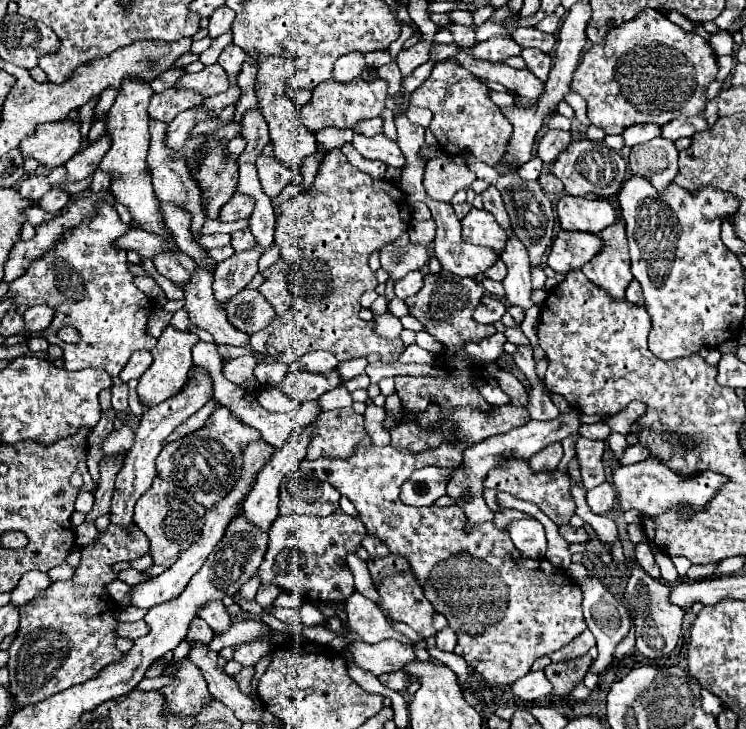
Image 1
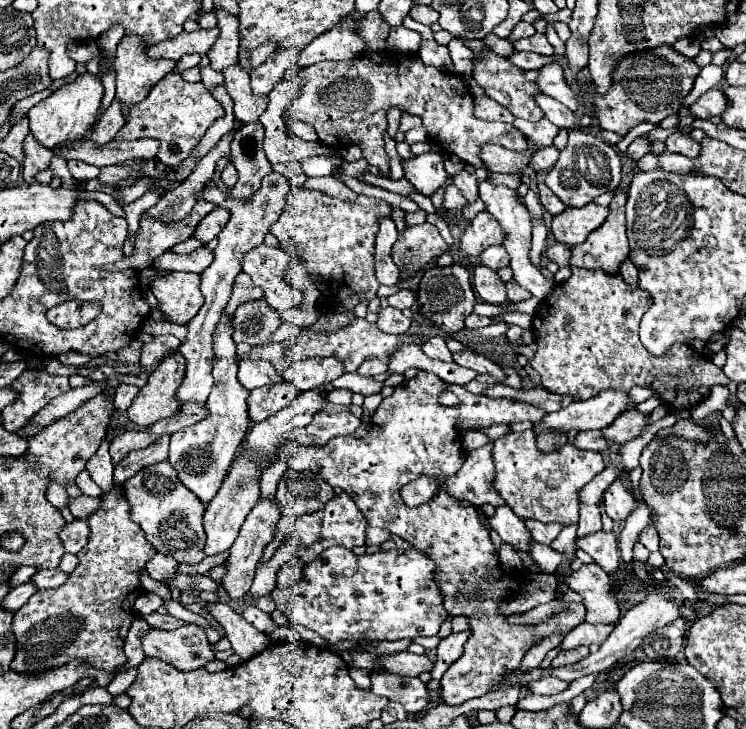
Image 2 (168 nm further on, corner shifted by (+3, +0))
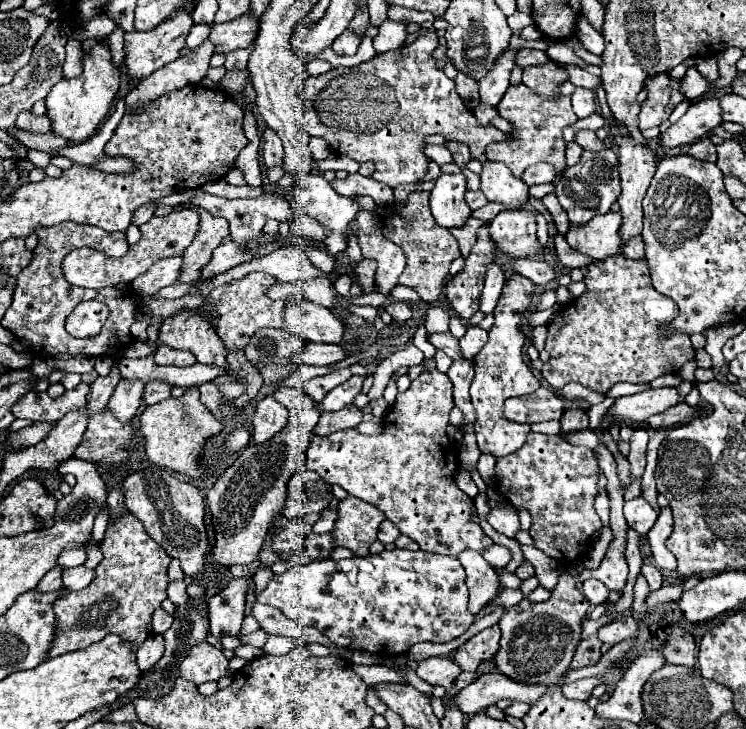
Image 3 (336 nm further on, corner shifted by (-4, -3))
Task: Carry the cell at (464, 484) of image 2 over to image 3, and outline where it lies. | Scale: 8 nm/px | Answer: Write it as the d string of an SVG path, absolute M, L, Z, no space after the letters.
M513 274L505 282L501 298L499 298L499 302L497 302L497 306L493 310L495 324L489 330L489 342L473 358L475 378L473 378L469 394L471 394L471 404L473 404L475 414L477 414L477 420L473 424L475 438L477 438L479 450L483 454L491 454L495 458L511 454L517 448L521 448L521 444L525 442L525 438L529 434L527 424L509 422L503 416L503 412L501 412L503 400L507 400L511 396L531 394L533 390L537 390L541 386L539 380L533 376L531 368L521 358L521 350L523 350L523 344L527 340L527 334L521 330L523 328L523 312L529 308L531 294L535 294L535 292L537 292L535 284L529 278L521 276L521 274Z

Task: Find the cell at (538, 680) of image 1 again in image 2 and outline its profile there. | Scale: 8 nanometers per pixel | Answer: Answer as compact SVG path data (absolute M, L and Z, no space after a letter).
M544 677L540 681L534 681L530 685L530 691L536 695L556 695L556 693L564 691L568 685L570 685L568 681L562 681L558 677Z

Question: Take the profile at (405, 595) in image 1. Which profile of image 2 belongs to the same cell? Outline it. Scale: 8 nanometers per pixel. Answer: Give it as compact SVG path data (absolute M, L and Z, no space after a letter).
M330 547L310 561L310 565L304 567L303 574L295 559L285 563L278 570L276 589L270 593L270 599L288 621L316 631L330 645L340 641L396 641L404 637L414 639L420 635L438 635L440 625L446 621L448 613L442 605L442 591L434 585L434 569L434 561L414 547L406 551L390 549L370 555L354 555L344 547Z

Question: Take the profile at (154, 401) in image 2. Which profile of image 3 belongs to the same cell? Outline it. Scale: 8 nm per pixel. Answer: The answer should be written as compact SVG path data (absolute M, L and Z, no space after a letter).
M187 386L185 394L179 398L169 396L165 400L161 400L159 404L147 406L145 412L139 416L139 424L141 424L141 432L145 436L147 458L165 468L185 472L191 478L197 478L203 474L203 470L197 464L203 442L209 436L221 432L221 428L223 428L221 422L217 418L213 418L213 414L199 402L197 386Z

